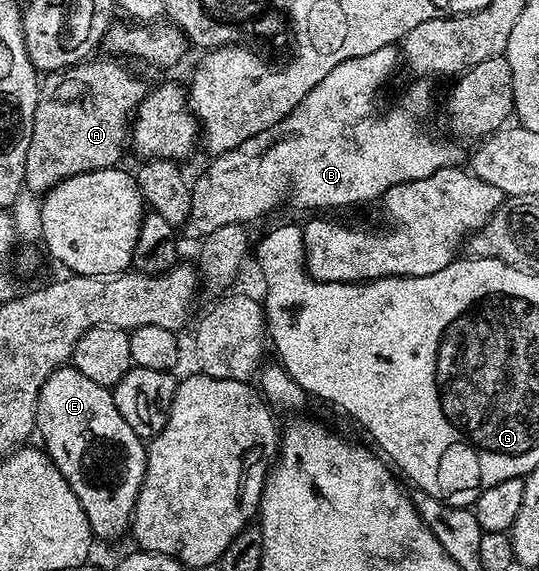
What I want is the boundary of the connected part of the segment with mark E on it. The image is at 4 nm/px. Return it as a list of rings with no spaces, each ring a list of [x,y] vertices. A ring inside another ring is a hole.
[[[61,366],[41,385],[35,430],[38,438],[43,438],[47,454],[77,493],[81,509],[89,517],[92,536],[96,540],[126,536],[147,472],[147,449],[129,421],[121,417],[114,394],[97,381],[89,381],[75,366]]]

